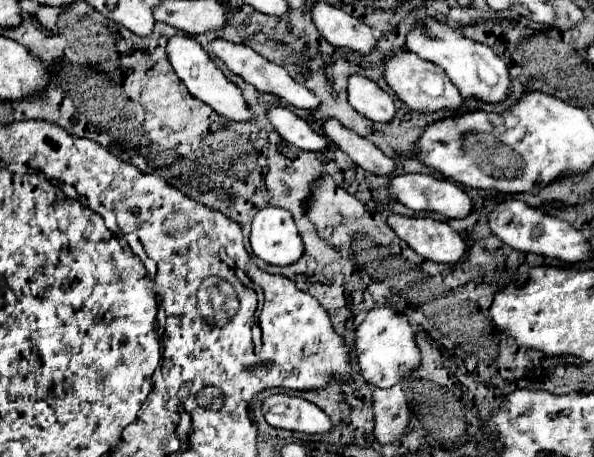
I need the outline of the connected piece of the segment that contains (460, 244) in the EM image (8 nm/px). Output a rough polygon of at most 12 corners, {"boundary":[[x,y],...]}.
{"boundary":[[432,218],[388,226],[422,258],[456,264],[466,240]]}

